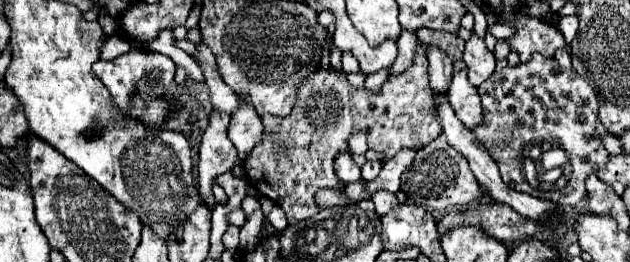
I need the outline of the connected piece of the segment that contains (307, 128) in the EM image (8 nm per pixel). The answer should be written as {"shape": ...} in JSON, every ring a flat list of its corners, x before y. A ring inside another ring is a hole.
{"shape":[[417,44,415,48,415,60,413,66,407,68,401,74,391,74,385,84,381,86,379,92,369,92,367,88,355,88,347,82,347,74,341,70,329,68,319,68,313,72,305,84,299,86,297,92,297,102,293,104,293,110,289,116,273,116,273,114,263,114,263,138,255,146,255,150,249,154,249,160,243,160,243,170,245,178,249,184,261,194,271,198,275,204,279,204,285,214,289,224,297,224,305,218,311,218,317,214,321,208,315,202,315,192,321,188,345,192,345,186,337,182,337,174,333,172,333,160,339,152,347,152,347,138,359,130,367,130,367,142,371,150,383,152,385,158,393,158,399,150,411,148,411,150,421,150,427,146,431,140,435,140,441,134,441,122,437,122,437,114,433,114,433,96,429,88,429,74,427,74,427,54,425,46]]}

